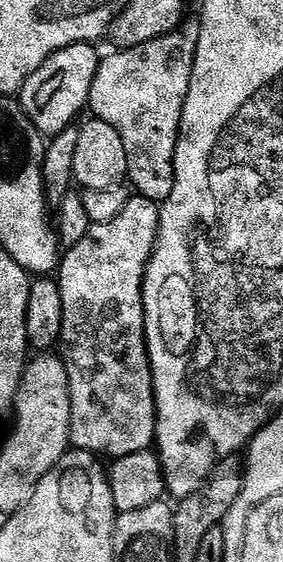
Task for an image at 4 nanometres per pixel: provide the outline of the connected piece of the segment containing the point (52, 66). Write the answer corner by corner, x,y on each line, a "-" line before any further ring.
71,44
58,50
50,58
46,58
46,62
42,62
42,66
38,66
38,70
34,70
34,74
30,74
30,78
20,89
18,103
27,114
28,121
35,126
41,137
51,138
62,134
62,130
71,128
77,123
76,115
83,108
85,111
89,107
90,90
102,59
101,53
96,53
94,49
92,44

